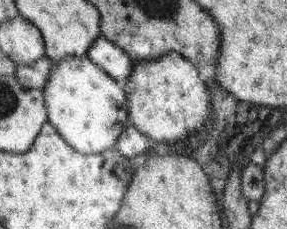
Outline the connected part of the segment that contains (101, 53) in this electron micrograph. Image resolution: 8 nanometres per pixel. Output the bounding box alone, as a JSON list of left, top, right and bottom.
[87,36,135,84]

